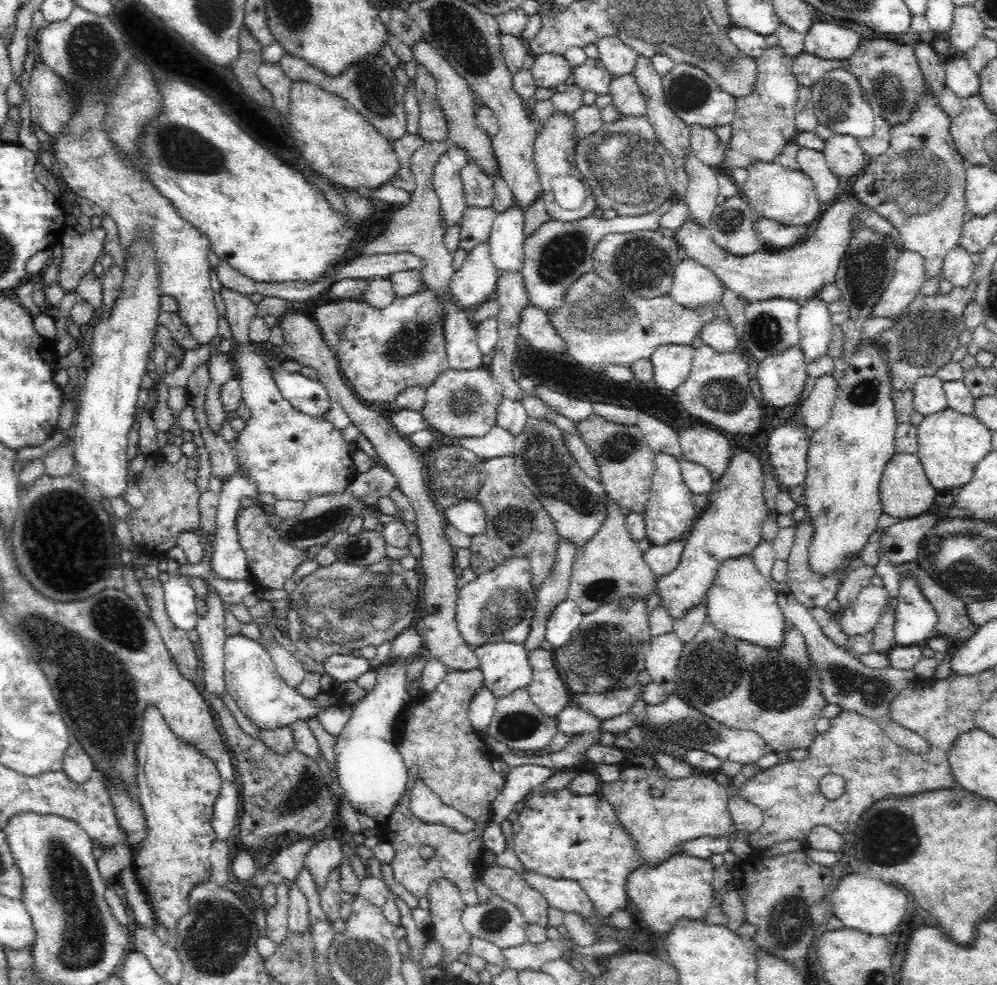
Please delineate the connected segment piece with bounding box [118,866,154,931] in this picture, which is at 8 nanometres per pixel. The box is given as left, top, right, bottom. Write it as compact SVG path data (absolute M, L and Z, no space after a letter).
M132 866L124 868L119 872L121 885L128 899L129 913L131 921L142 928L149 928L154 931L154 920L152 920L153 909L148 902L145 901L144 894L141 893L140 886L137 885L136 875L133 874Z

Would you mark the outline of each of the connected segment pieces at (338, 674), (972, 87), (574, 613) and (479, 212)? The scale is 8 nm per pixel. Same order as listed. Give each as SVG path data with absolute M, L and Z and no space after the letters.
M331 654L325 664L325 672L331 676L332 681L336 684L356 680L358 676L362 676L364 672L370 670L370 660L351 654Z
M958 55L951 62L945 63L945 86L958 98L968 98L979 94L979 75L970 68L964 56Z
M566 599L556 606L546 624L545 632L545 639L554 650L568 642L572 631L576 631L577 626L581 624L583 616L573 600Z
M468 207L461 218L460 244L471 251L478 244L487 242L497 212L492 207Z

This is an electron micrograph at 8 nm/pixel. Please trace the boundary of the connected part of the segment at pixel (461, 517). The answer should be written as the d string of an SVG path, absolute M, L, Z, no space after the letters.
M476 500L464 501L447 508L442 515L456 530L471 537L480 534L485 527L485 512Z

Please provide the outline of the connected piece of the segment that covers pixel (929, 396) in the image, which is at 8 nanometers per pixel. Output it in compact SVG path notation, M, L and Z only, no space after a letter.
M936 376L921 377L913 389L913 410L922 417L942 413L948 409L944 383Z

